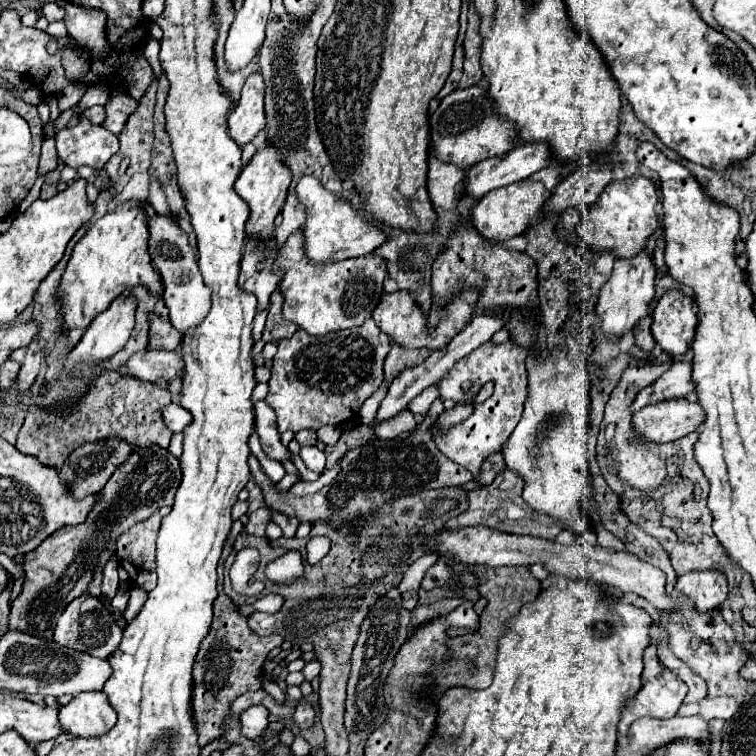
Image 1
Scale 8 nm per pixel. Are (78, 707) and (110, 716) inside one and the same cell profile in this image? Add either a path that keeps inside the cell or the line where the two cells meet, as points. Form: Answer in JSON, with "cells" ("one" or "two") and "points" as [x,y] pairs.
{"cells":"one","points":[[87,699]]}

